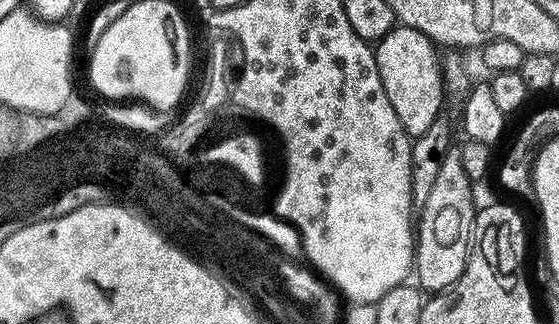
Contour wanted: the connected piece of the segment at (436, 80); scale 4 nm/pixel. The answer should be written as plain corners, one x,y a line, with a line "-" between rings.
395,26
384,39
377,41
373,51
384,91
388,102
392,102
392,110
396,110
396,118
400,118
400,126
412,138
424,134
443,111
443,61
439,49
420,30

